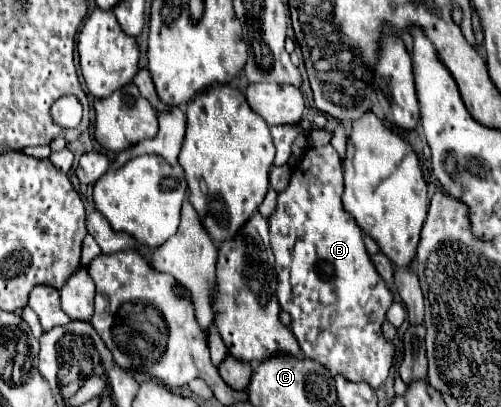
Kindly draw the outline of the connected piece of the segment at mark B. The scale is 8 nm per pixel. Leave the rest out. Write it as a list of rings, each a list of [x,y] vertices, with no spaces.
[[[326,144],[306,150],[290,178],[290,184],[278,194],[276,210],[268,216],[270,248],[276,256],[278,300],[282,310],[292,316],[290,328],[306,358],[320,362],[332,370],[334,376],[344,374],[352,382],[366,382],[376,390],[386,382],[394,358],[394,346],[386,342],[382,334],[384,316],[392,306],[392,292],[366,252],[362,228],[342,208],[342,186],[342,160],[336,150]]]

